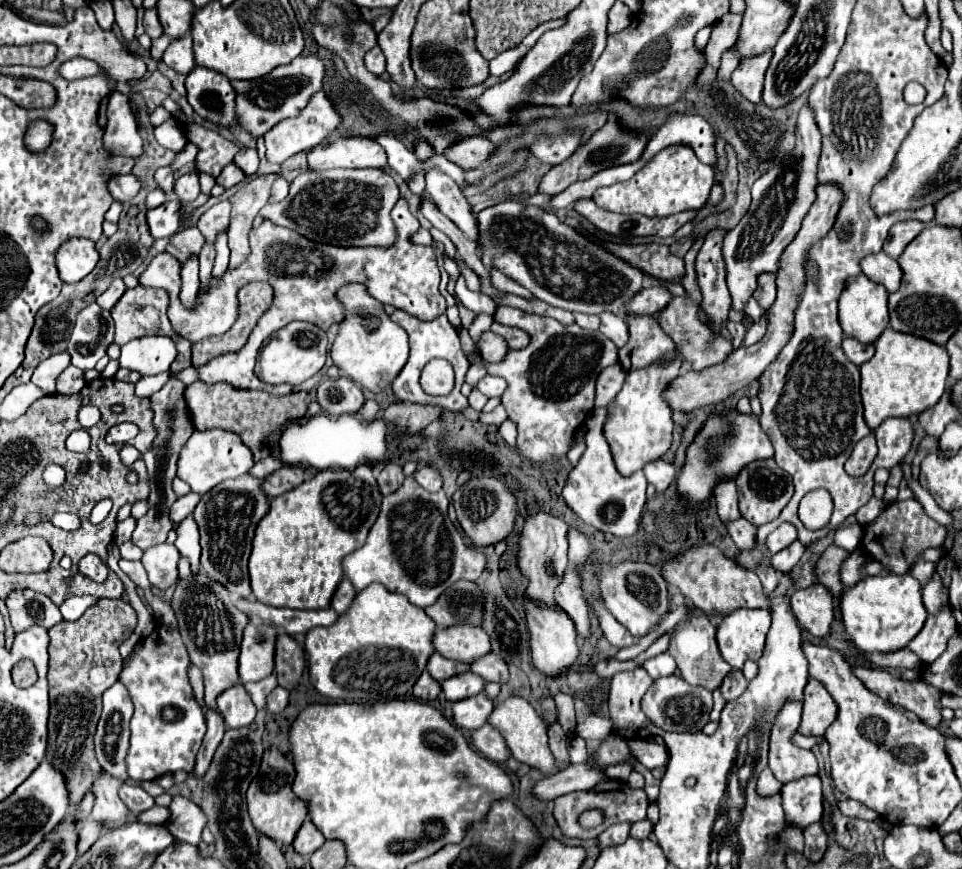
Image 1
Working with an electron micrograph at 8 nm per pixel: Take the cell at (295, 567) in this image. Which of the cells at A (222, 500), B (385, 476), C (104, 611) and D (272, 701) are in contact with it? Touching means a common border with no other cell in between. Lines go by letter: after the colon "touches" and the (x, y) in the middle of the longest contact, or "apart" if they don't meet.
A: touches (251, 548)
B: touches (378, 485)
C: apart
D: apart

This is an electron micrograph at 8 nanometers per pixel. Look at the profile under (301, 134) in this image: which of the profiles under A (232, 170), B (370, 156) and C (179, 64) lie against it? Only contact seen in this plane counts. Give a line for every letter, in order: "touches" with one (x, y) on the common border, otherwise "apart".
A: apart
B: touches (318, 145)
C: apart

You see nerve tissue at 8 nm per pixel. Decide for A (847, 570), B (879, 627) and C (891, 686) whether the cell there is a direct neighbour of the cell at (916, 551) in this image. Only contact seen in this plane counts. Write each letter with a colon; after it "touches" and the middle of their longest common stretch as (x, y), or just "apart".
A: touches (865, 552)
B: touches (896, 573)
C: apart

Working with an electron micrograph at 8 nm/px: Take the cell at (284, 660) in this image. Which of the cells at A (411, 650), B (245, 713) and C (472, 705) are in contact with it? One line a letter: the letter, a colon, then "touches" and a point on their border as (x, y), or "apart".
A: touches (304, 657)
B: apart
C: apart

